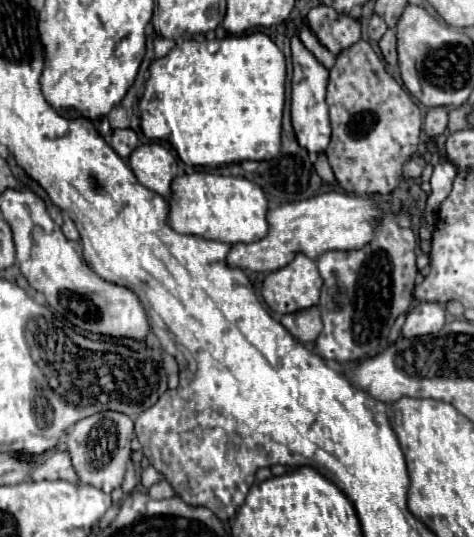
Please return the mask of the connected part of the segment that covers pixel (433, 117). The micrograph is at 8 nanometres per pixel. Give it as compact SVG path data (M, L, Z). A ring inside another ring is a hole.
M435 106L435 108L429 108L427 116L425 116L425 132L429 136L439 136L445 128L447 128L447 108L445 106Z

